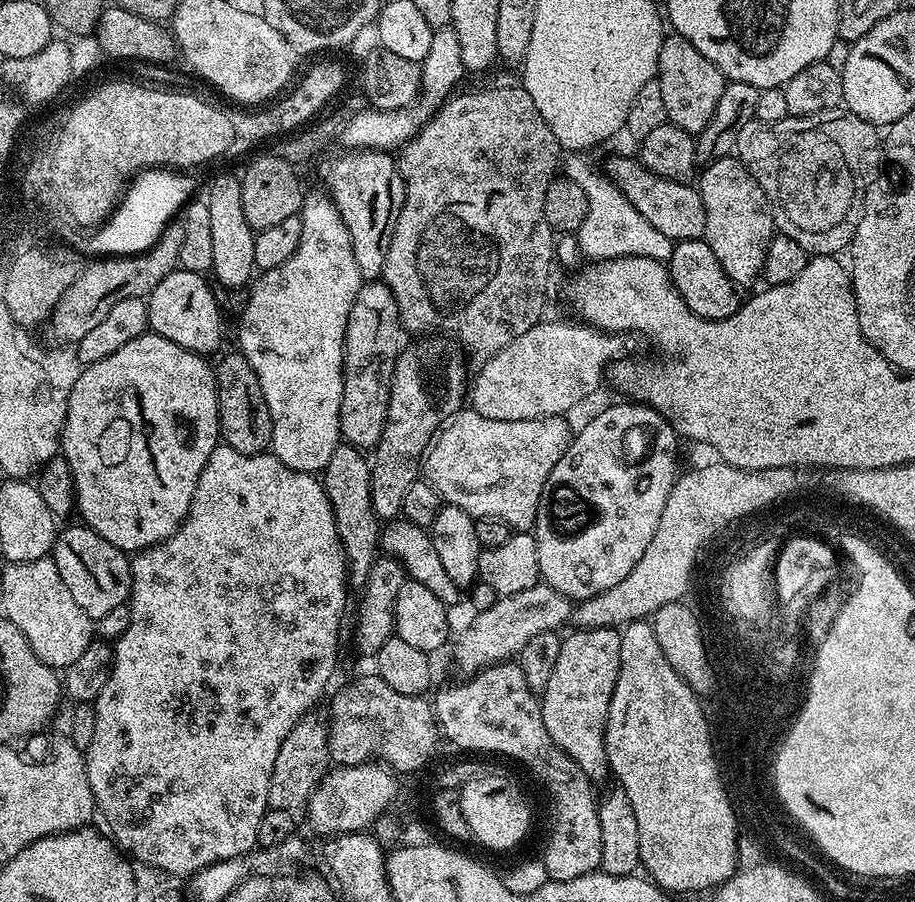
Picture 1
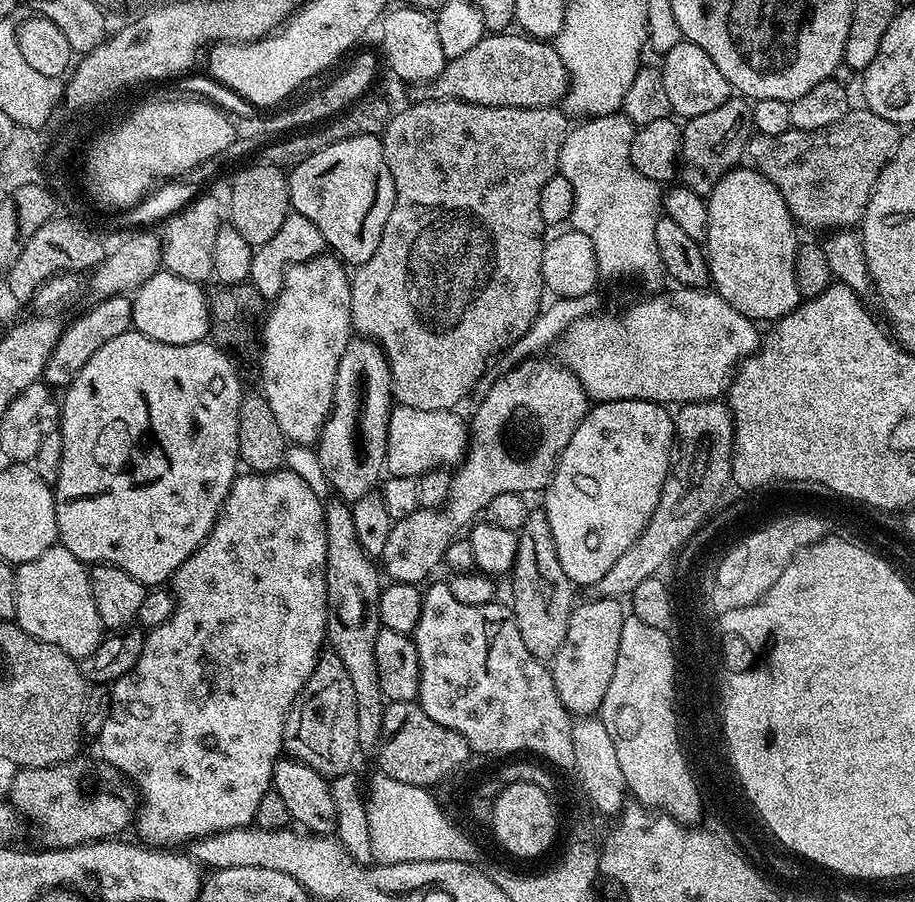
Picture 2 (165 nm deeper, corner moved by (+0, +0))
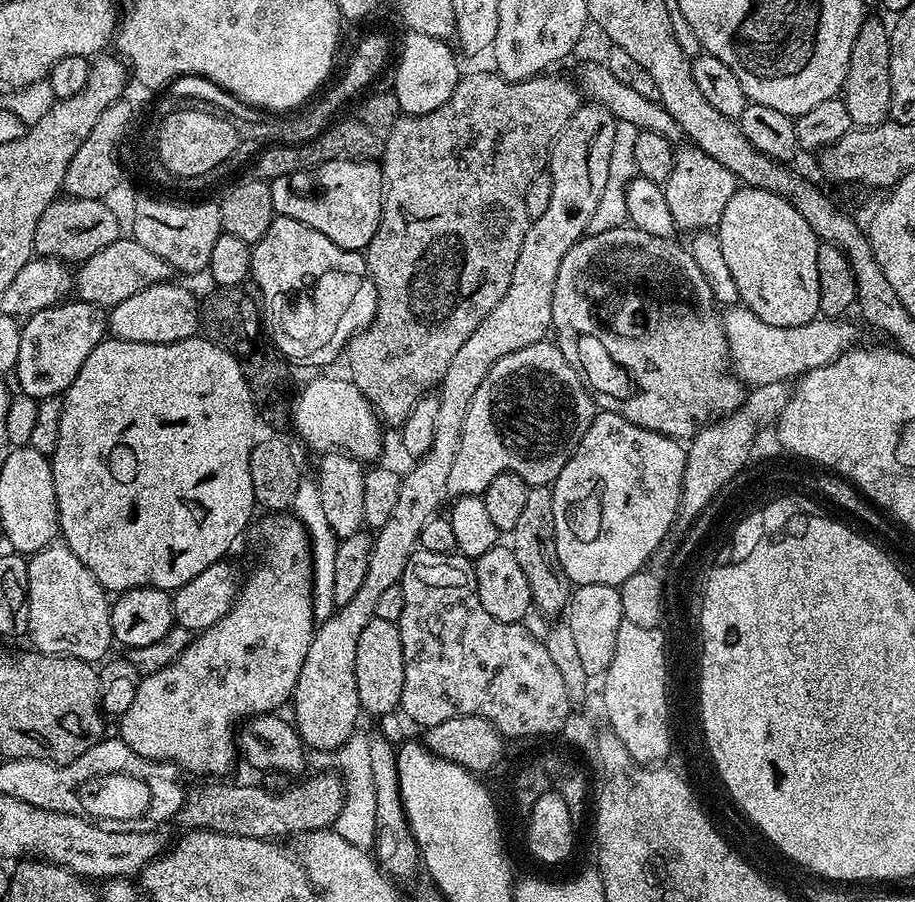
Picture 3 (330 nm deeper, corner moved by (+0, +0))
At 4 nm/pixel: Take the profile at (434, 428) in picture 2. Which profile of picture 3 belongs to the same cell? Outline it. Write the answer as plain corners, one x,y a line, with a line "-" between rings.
320,376
317,380
310,381
297,394
296,401
290,404
291,427
296,427
297,434
316,454
343,450
361,462
379,461
376,460
380,456
381,421
378,419
378,413
351,379
343,379

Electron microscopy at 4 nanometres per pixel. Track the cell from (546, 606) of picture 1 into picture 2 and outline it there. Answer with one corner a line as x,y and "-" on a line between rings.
719,399
703,400
697,404
682,404
674,412
674,455
670,460
668,476
664,479
662,494
658,498
658,506
654,506
654,514
650,514
650,522
638,534
636,541
598,578
598,582
587,585
586,596
590,600
619,600
631,597
634,586
646,582
646,578
657,575
664,563
671,561
695,537
702,525
708,520
710,513
717,507
716,499
725,495
732,479
732,443
734,442
735,425
732,423
732,409

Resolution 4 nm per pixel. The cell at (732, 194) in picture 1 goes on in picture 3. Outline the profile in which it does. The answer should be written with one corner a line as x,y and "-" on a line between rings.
737,187
734,198
726,202
718,225
720,249
726,258
726,267
738,285
740,304
750,309
762,322
770,326
802,326
820,316
820,291
818,290
818,250
821,241
810,230
810,222
777,192
765,188

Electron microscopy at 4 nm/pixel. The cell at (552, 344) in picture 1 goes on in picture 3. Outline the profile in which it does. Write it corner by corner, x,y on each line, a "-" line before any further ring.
728,306
723,309
724,333
728,339
728,354
735,379
748,386
758,384
795,381
810,370
825,368
857,343
856,328
844,318
817,318
802,326
770,326
743,306

